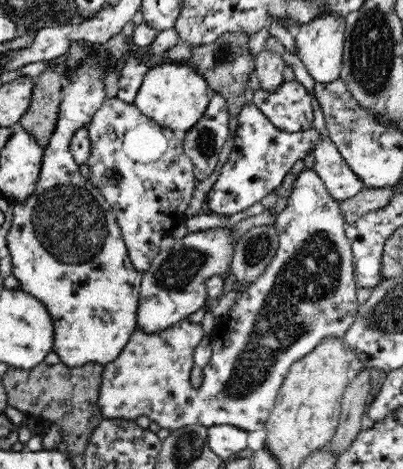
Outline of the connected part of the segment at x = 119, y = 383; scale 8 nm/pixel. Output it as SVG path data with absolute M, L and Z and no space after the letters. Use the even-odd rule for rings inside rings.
M304 166L295 176L290 196L288 196L288 202L286 202L286 209L276 215L276 220L273 225L279 232L277 251L272 257L271 262L268 263L268 266L262 271L262 274L248 286L246 292L243 292L239 296L238 300L229 308L229 313L218 322L211 333L212 356L209 363L203 368L202 384L195 390L189 381L189 374L194 365L194 349L200 344L202 338L204 338L204 333L206 333L200 323L192 324L188 322L187 319L184 319L182 322L174 324L172 328L166 328L164 332L158 332L158 334L146 334L141 330L136 330L132 334L133 336L130 338L130 341L126 344L126 347L120 352L120 356L118 356L114 362L110 362L110 364L104 366L102 386L100 386L97 402L104 418L136 421L140 416L146 416L151 422L156 422L160 428L164 428L164 430L169 430L170 432L180 430L180 428L184 428L184 426L192 426L192 424L205 426L206 428L228 425L248 433L265 428L266 420L270 418L276 397L278 396L281 384L290 365L300 357L307 355L312 349L316 348L322 340L328 338L328 336L336 336L337 338L340 336L342 338L348 328L354 324L354 320L358 318L359 314L359 304L356 300L357 286L354 278L354 255L351 249L351 242L345 235L347 222L341 211L341 202L336 201L335 198L329 195L324 181L322 181L320 175L314 170L314 167Z

